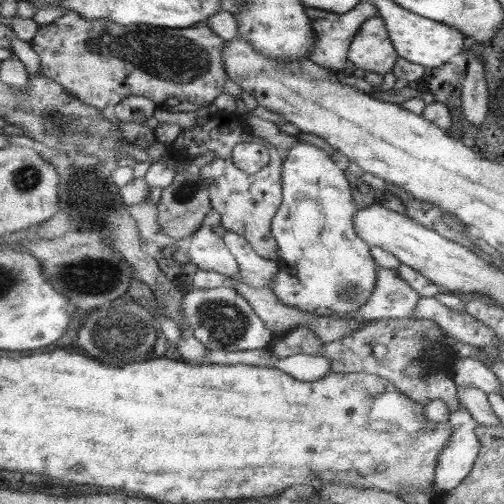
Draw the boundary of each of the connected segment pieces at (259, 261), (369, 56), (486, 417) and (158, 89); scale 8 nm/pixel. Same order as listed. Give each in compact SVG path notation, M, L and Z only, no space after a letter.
M226 231L222 238L237 260L240 278L244 284L252 288L264 288L271 283L278 272L276 260L265 259L256 254L250 243L240 234Z
M372 17L362 22L349 45L347 57L357 69L383 77L391 72L399 56L388 36L384 19Z
M463 386L457 389L457 396L461 407L470 414L474 423L501 424L501 420L493 413L487 392L473 386Z
M68 12L57 17L51 24L40 25L28 43L39 56L44 76L55 80L68 94L99 111L113 107L125 96L143 96L158 104L163 104L172 96L181 102L186 100L195 105L212 103L222 94L224 84L229 79L223 63L223 48L227 40L218 36L205 21L188 28L148 24L122 26L106 19L86 20L77 12Z

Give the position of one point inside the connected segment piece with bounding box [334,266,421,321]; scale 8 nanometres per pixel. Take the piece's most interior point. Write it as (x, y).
(391, 298)

